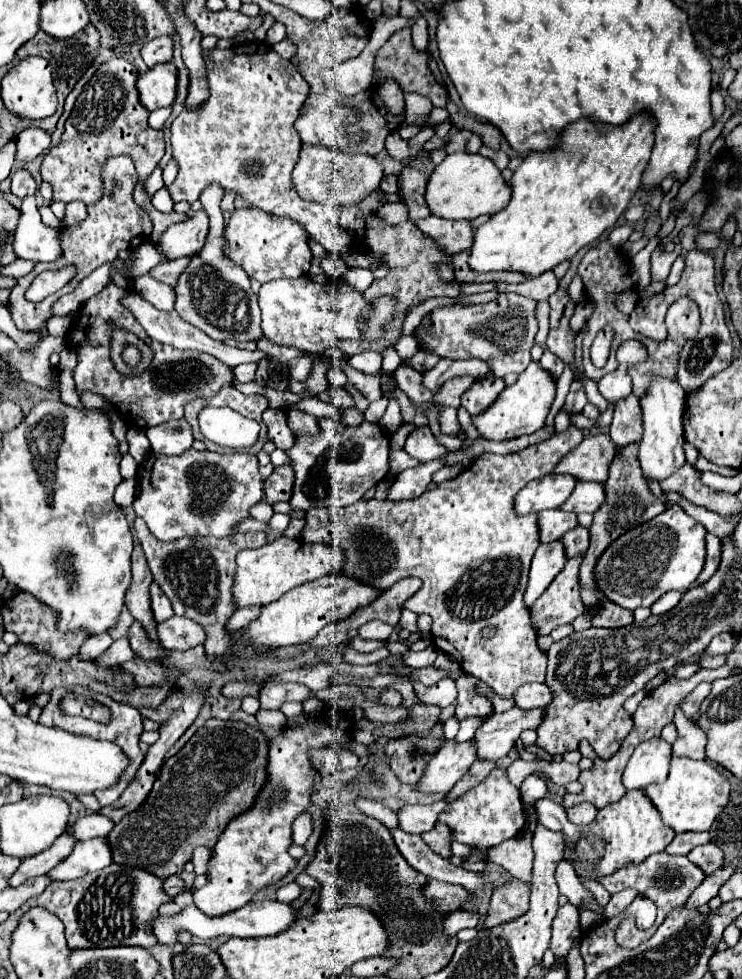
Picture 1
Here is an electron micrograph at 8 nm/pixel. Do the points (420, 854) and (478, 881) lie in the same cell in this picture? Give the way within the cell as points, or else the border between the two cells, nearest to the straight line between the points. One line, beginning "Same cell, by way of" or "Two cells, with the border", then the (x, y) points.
Same cell, by way of (446, 874)

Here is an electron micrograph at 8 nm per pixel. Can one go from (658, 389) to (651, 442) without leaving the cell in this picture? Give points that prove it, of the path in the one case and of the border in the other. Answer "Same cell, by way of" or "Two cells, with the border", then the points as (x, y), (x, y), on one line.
Same cell, by way of (652, 416)

